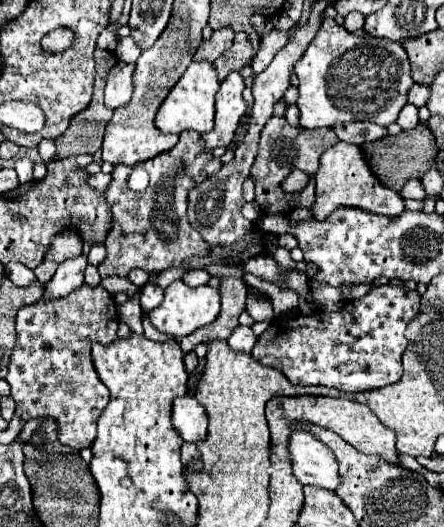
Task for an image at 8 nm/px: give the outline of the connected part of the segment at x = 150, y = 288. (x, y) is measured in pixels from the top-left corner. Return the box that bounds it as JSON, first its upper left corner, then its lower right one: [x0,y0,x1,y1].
[140,282,164,312]

